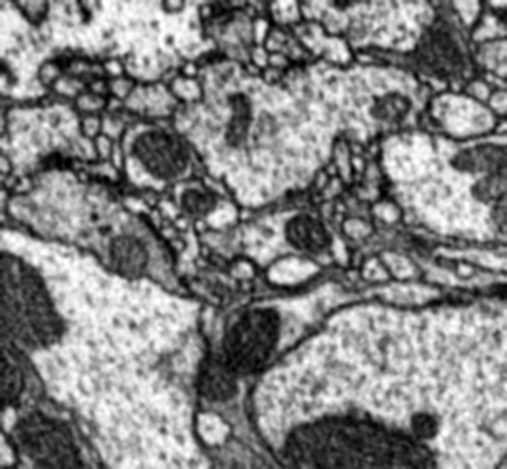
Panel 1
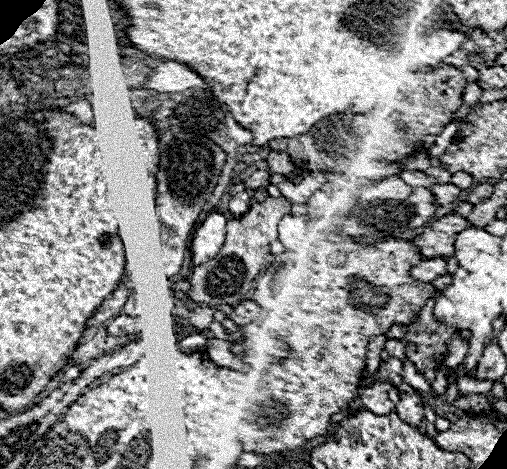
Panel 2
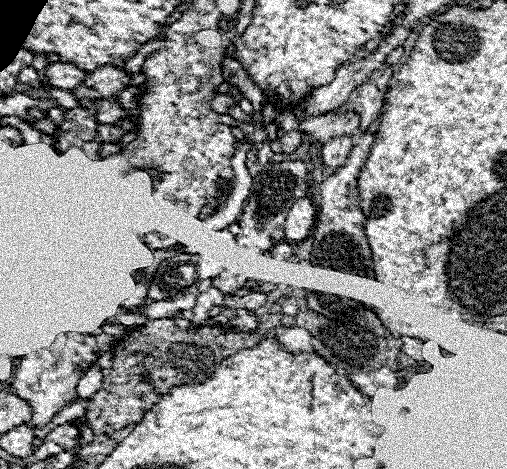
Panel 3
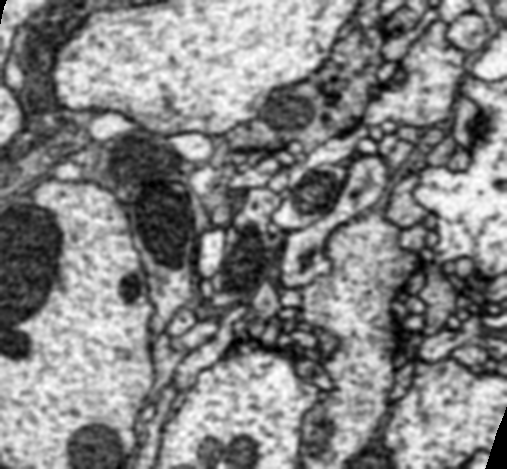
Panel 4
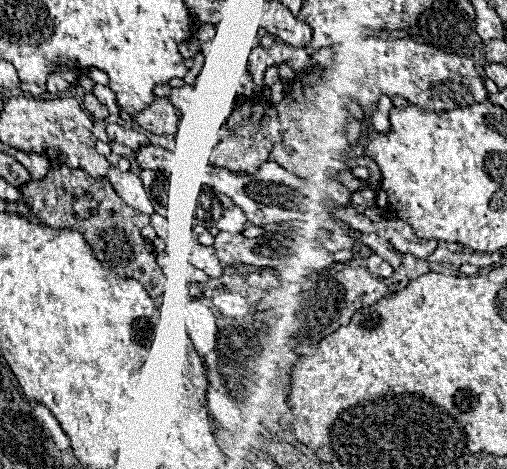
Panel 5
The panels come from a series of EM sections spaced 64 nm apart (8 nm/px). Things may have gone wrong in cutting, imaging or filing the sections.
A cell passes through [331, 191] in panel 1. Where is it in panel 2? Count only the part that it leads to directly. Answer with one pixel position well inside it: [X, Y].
[246, 311]

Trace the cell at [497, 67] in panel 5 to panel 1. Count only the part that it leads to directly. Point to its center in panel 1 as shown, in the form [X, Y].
[479, 88]

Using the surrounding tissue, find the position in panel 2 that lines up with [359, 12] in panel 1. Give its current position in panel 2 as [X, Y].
[363, 450]

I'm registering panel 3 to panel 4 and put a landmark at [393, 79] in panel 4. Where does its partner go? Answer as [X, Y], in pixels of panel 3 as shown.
[84, 373]

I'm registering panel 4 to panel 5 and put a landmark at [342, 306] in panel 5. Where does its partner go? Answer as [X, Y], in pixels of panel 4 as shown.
[156, 268]

